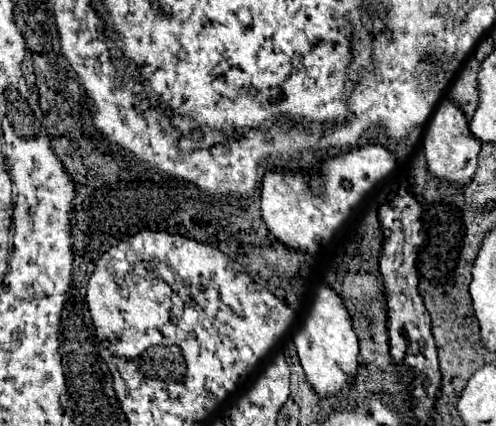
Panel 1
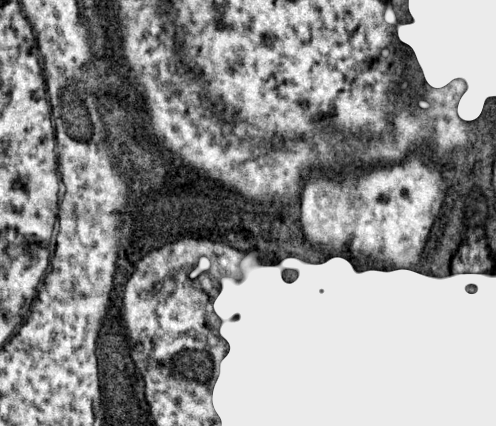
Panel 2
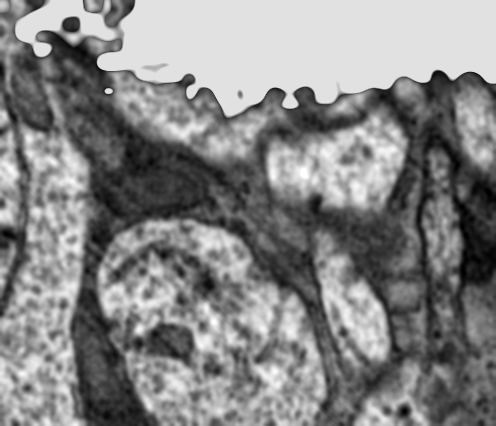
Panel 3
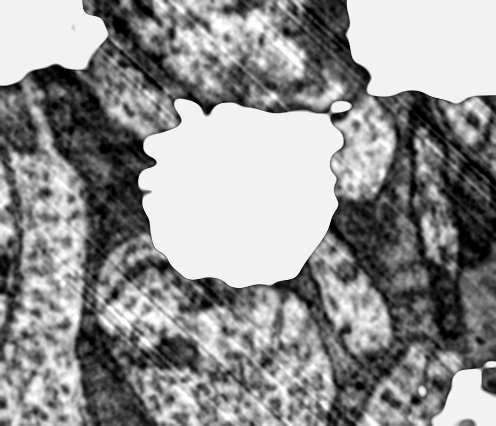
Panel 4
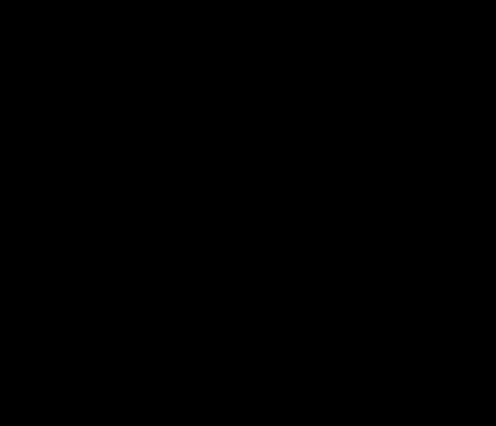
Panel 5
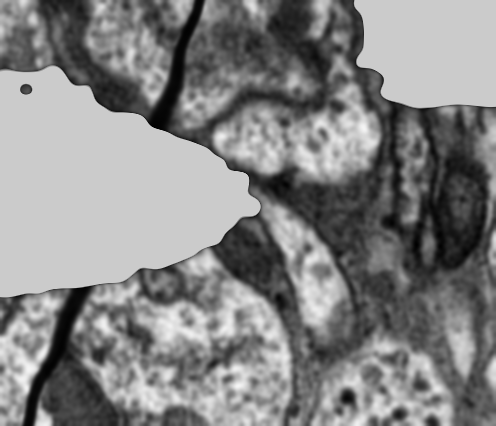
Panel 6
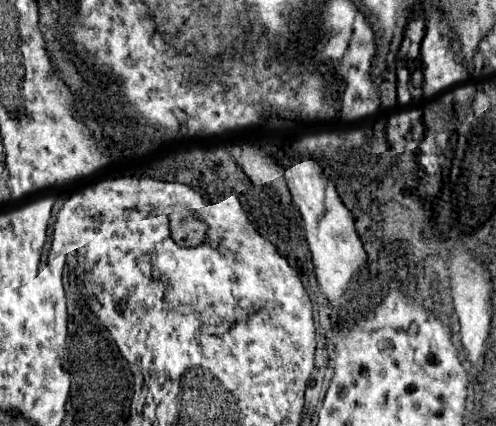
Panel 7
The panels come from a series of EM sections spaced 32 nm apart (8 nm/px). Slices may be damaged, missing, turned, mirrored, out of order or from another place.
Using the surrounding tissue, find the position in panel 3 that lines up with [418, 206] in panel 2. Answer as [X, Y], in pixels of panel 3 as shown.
[382, 164]

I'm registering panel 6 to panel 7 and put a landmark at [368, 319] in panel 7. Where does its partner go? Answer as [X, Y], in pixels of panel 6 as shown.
[351, 348]

